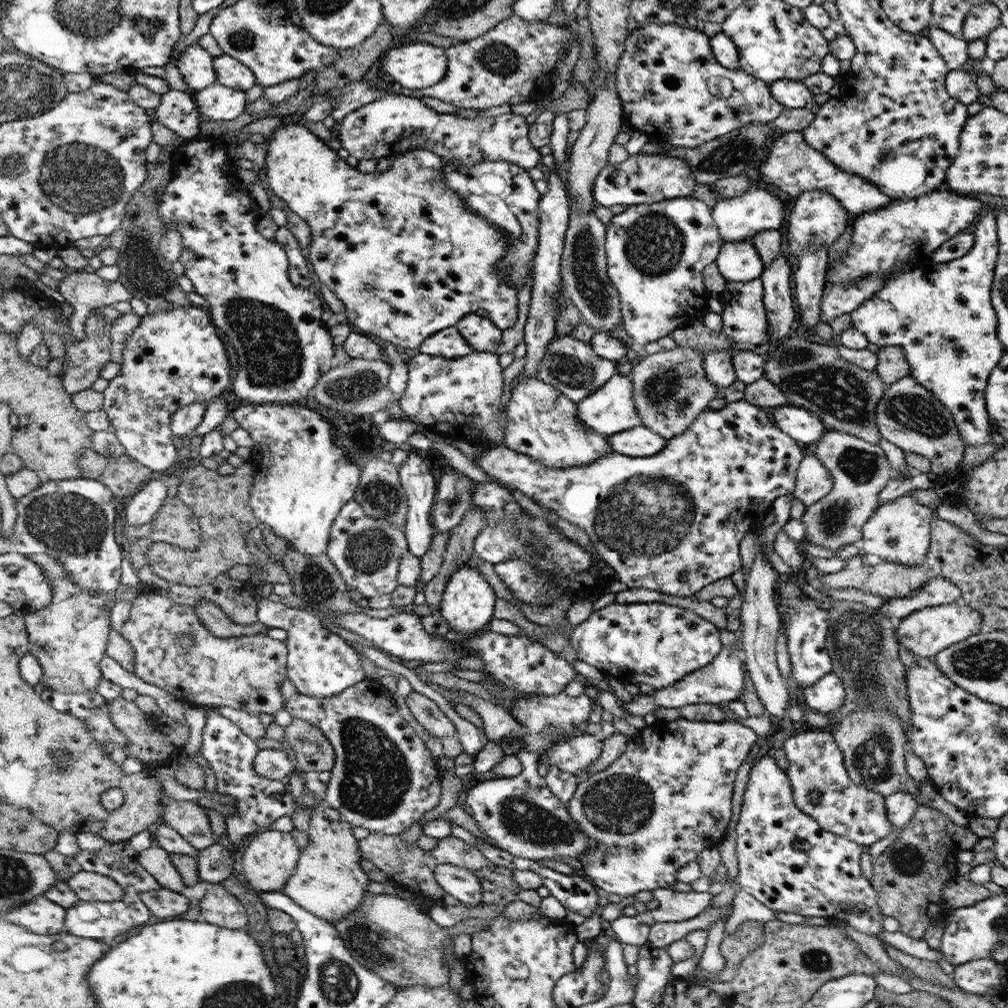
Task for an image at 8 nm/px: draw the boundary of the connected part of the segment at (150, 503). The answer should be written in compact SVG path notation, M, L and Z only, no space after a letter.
M156 475L134 495L123 512L123 520L130 526L146 524L155 518L166 500L167 486Z

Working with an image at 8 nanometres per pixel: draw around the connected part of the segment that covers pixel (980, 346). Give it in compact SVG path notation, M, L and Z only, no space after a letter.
M984 205L984 211L978 221L972 226L972 234L975 236L975 243L973 247L968 251L967 255L960 258L950 260L948 263L933 263L927 262L915 269L896 274L892 279L888 279L884 288L876 291L872 298L869 298L866 302L863 302L858 308L855 308L851 313L851 319L853 326L860 329L860 332L864 333L864 336L868 339L868 342L876 344L879 347L898 347L904 351L906 360L910 365L910 375L915 378L921 386L927 388L942 404L944 407L952 413L952 419L955 422L955 428L958 429L961 439L965 442L966 446L969 444L977 444L978 446L985 444L991 444L991 419L986 409L985 388L988 382L988 376L991 375L994 367L1000 362L1000 359L1005 355L1007 348L1000 342L997 337L997 314L995 313L992 301L991 301L991 284L994 280L995 267L997 264L998 251L999 251L999 236L997 235L997 216L996 210L990 208L988 205Z

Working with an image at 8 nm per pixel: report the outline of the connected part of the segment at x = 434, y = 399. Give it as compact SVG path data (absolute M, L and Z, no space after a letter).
M472 351L463 357L455 359L444 358L443 356L430 356L419 353L409 359L408 387L400 397L400 410L417 424L424 425L432 432L450 440L464 440L484 445L503 445L505 442L505 424L507 424L507 412L502 412L500 398L504 394L502 387L502 371L498 363L498 354L491 352Z

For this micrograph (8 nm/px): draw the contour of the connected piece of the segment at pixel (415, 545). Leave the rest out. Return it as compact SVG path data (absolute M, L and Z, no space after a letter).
M406 451L408 453L406 460L398 467L398 476L403 489L407 496L407 519L405 524L405 536L407 539L408 550L421 558L428 550L432 537L436 535L435 528L431 519L431 512L434 510L435 496L437 493L437 485L434 483L434 476L430 473L430 469L422 457L416 453Z

